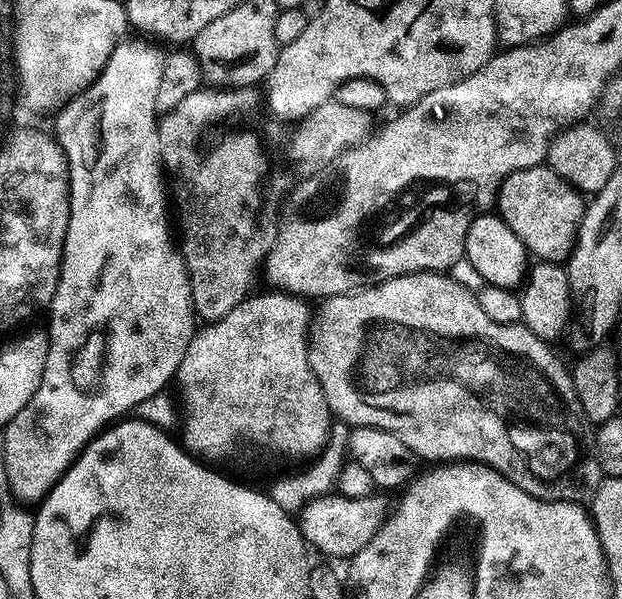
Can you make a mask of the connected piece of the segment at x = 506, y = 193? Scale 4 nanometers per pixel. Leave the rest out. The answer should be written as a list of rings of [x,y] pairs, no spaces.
[[[545,164],[516,171],[499,187],[497,216],[516,231],[516,239],[524,243],[527,254],[535,253],[538,261],[562,263],[569,258],[583,212],[584,201],[578,190]]]

